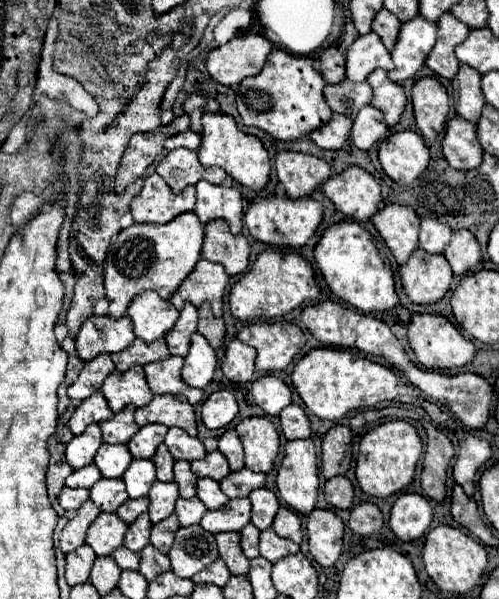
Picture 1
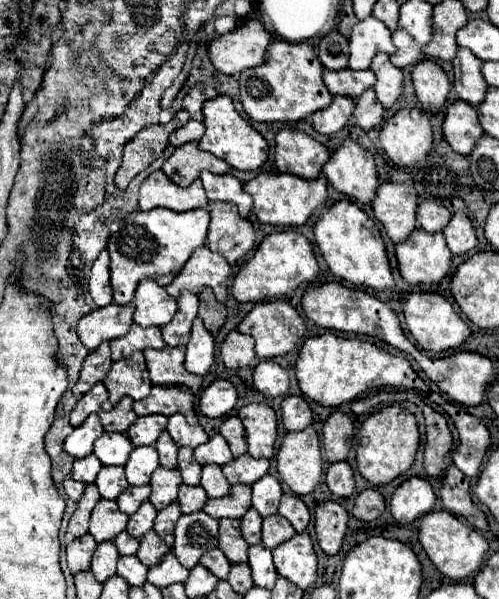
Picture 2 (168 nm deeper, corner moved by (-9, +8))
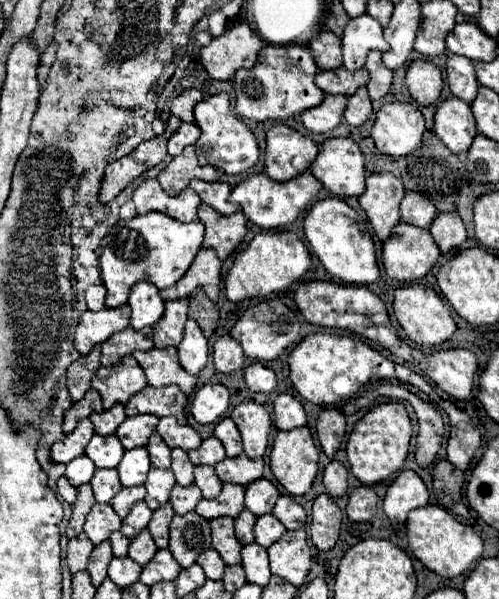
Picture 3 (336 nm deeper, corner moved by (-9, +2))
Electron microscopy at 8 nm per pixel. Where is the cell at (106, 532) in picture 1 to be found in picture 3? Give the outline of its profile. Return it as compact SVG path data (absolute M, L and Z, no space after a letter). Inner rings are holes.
M94 503L92 511L86 517L84 533L90 537L94 545L100 545L110 537L112 531L120 529L120 525L122 525L122 519L116 515L116 511L110 505Z

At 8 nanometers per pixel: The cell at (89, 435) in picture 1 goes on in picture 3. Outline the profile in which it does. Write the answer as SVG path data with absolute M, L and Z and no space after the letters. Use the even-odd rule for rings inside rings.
M82 419L70 435L66 435L62 441L52 445L52 451L50 451L52 459L56 463L70 463L74 457L84 455L84 449L88 445L88 441L92 439L92 435L94 435L92 421Z

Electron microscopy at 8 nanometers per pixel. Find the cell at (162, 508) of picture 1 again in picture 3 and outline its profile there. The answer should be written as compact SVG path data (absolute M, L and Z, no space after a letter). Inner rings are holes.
M150 467L148 479L146 479L146 505L156 511L162 503L170 499L170 491L174 487L176 479L170 469L156 469Z

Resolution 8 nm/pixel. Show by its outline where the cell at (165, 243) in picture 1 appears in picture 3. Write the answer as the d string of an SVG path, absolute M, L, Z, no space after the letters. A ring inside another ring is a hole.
M146 213L146 215L136 215L134 219L120 219L106 235L106 245L100 255L100 277L106 287L106 307L120 307L128 301L128 293L132 285L138 281L150 281L158 289L172 287L192 265L204 237L204 225L198 221L192 223L180 223L164 213Z

